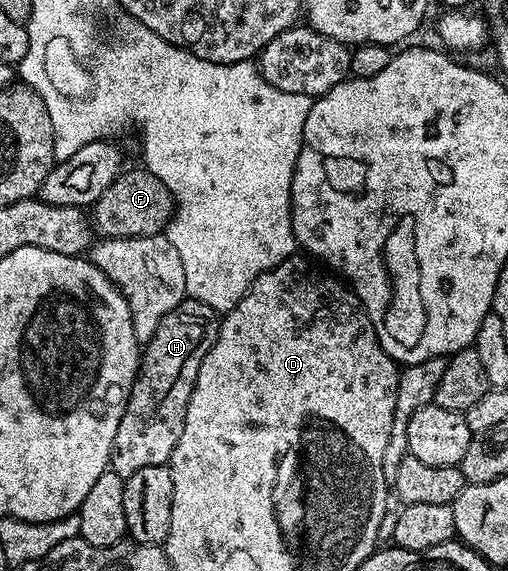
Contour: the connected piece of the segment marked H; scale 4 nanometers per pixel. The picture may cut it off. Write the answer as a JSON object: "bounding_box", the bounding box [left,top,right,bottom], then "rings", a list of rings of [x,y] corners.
{"bounding_box":[111,298,221,478],"rings":[[[186,298],[178,306],[174,306],[174,310],[170,310],[170,314],[166,314],[166,318],[158,322],[154,338],[150,338],[150,342],[143,345],[140,370],[136,373],[136,381],[126,402],[122,422],[118,422],[118,434],[114,434],[111,471],[127,478],[145,466],[158,466],[171,461],[174,446],[178,446],[178,438],[182,438],[182,426],[186,422],[186,406],[190,402],[196,375],[202,366],[202,358],[206,358],[206,354],[220,337],[220,322],[221,317],[213,308],[206,306],[206,302],[198,302],[191,298]]]}

